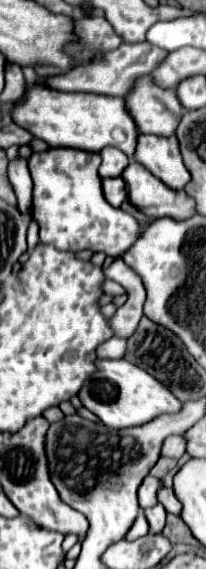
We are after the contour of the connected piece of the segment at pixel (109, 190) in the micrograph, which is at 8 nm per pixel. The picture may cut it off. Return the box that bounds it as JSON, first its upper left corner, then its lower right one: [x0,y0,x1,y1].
[102,177,128,207]

